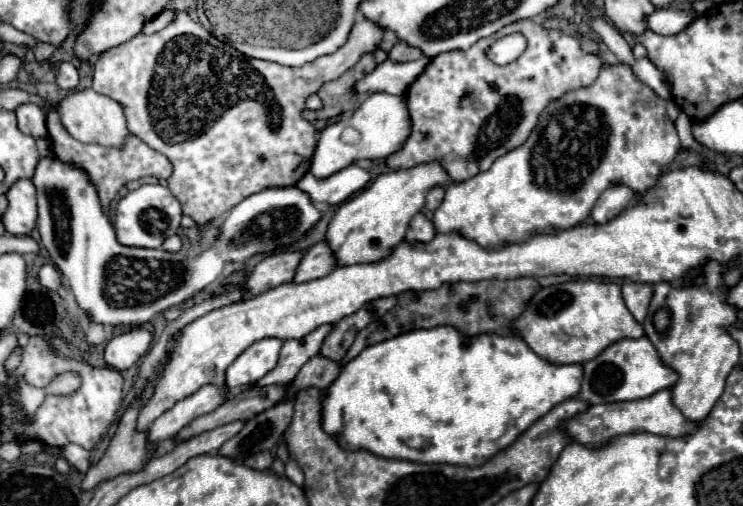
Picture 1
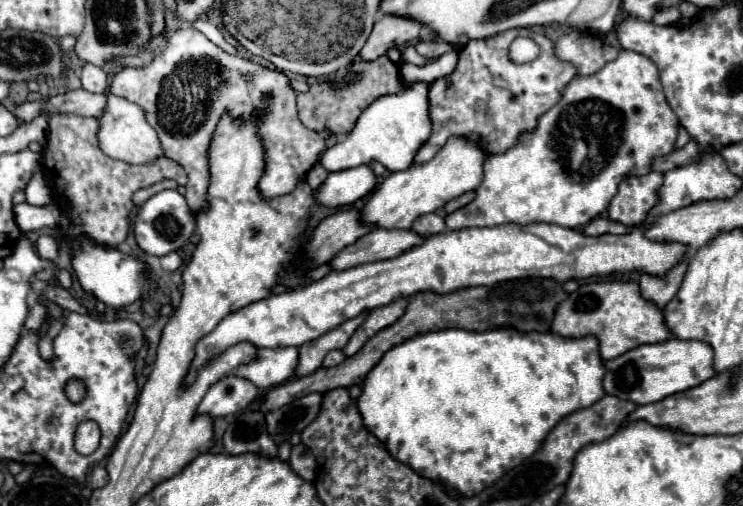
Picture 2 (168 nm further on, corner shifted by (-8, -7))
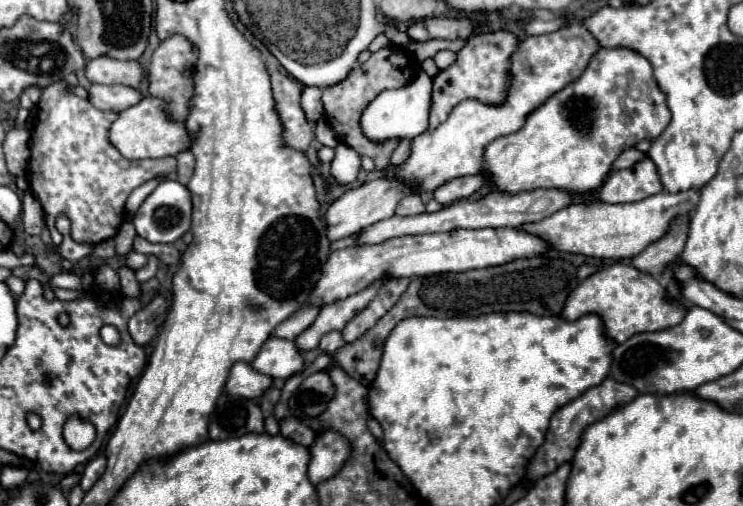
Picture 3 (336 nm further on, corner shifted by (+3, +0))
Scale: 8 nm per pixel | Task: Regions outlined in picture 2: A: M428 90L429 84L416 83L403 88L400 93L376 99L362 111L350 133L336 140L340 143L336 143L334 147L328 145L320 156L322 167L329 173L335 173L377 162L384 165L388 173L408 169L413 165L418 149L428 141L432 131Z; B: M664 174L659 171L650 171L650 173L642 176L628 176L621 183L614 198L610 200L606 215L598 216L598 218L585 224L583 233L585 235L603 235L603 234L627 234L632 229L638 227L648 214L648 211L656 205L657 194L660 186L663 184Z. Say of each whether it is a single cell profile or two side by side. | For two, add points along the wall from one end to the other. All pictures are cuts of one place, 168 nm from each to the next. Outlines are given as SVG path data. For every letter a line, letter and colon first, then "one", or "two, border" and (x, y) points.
A: one
B: two, border (606, 215), (607, 218), (624, 223), (631, 229)

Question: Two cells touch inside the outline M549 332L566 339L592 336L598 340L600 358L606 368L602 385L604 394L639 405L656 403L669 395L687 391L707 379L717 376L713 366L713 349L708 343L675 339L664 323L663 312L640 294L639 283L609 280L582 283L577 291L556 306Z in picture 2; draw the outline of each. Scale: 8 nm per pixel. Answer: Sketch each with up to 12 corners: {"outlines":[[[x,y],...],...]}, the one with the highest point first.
{"outlines":[[[639,283],[580,284],[549,332],[603,362],[671,337]],[[708,343],[640,345],[604,362],[604,394],[637,406],[717,376]]]}

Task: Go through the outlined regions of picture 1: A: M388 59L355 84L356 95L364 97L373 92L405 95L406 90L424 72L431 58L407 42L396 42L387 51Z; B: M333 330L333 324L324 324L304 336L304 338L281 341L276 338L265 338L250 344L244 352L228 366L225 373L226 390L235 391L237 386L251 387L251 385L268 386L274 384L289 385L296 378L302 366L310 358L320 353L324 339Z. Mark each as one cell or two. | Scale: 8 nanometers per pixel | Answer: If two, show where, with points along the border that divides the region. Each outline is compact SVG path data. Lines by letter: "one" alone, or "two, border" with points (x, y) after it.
A: two, border (423, 56), (409, 61), (393, 61), (388, 59)
B: two, border (283, 341), (277, 363), (257, 384)

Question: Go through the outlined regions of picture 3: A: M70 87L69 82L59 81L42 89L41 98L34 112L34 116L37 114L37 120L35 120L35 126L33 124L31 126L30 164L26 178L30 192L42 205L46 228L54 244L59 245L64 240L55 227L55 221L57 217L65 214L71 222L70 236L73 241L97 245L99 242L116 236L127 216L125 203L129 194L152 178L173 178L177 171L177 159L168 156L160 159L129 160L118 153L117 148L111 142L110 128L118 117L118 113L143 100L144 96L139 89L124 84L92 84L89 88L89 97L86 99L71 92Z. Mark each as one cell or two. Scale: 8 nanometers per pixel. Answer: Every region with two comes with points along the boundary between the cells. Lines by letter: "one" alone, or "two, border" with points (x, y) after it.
A: two, border (88, 98), (95, 107), (117, 113)

